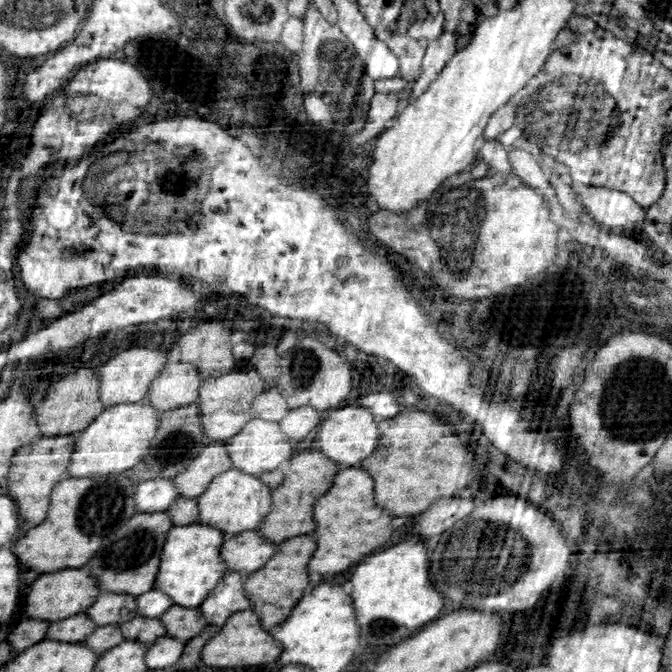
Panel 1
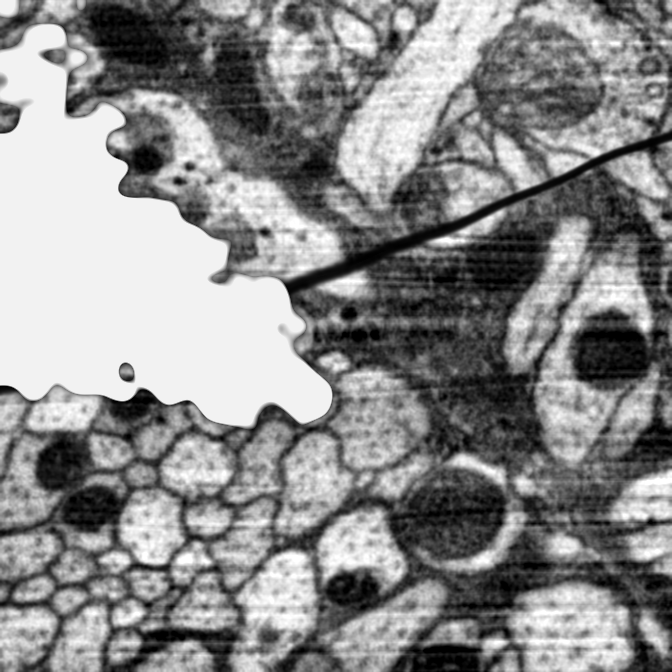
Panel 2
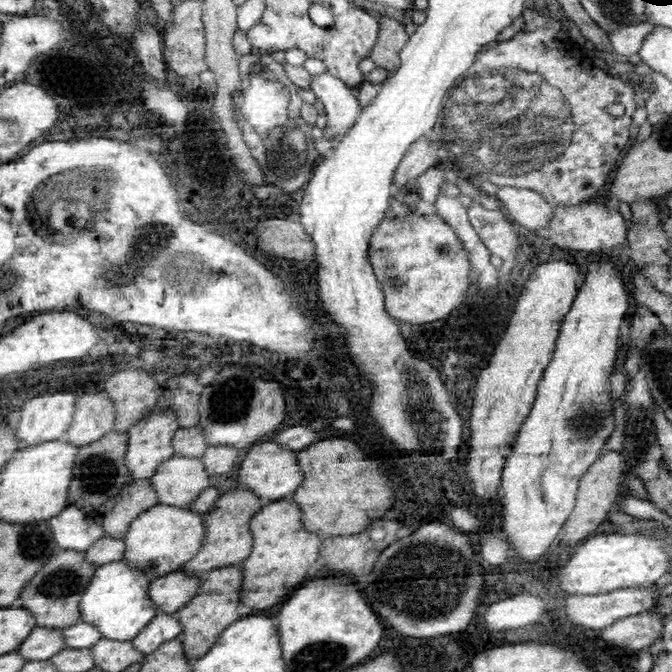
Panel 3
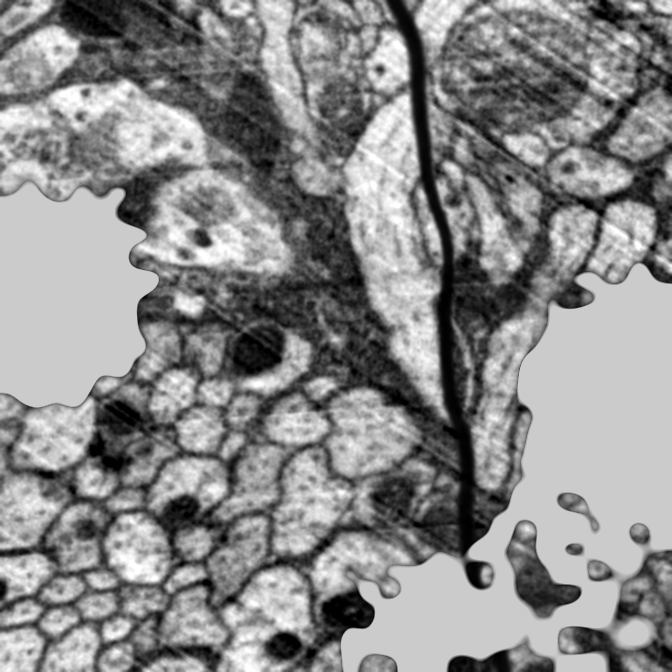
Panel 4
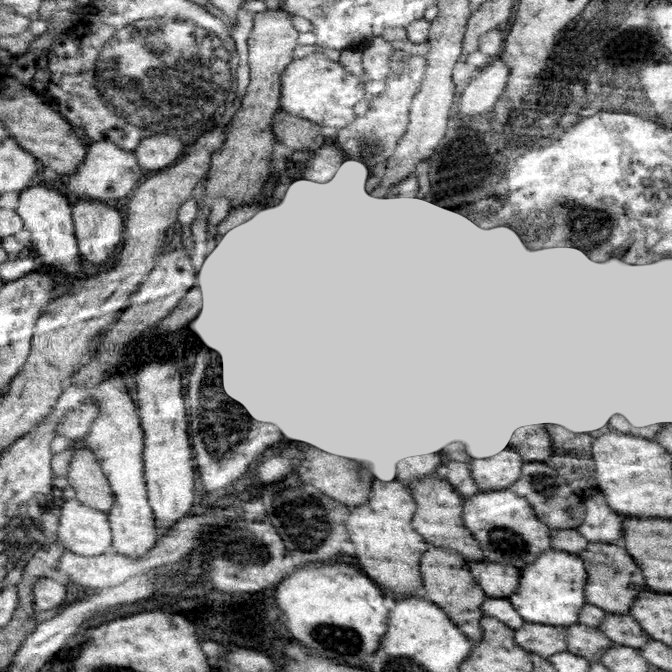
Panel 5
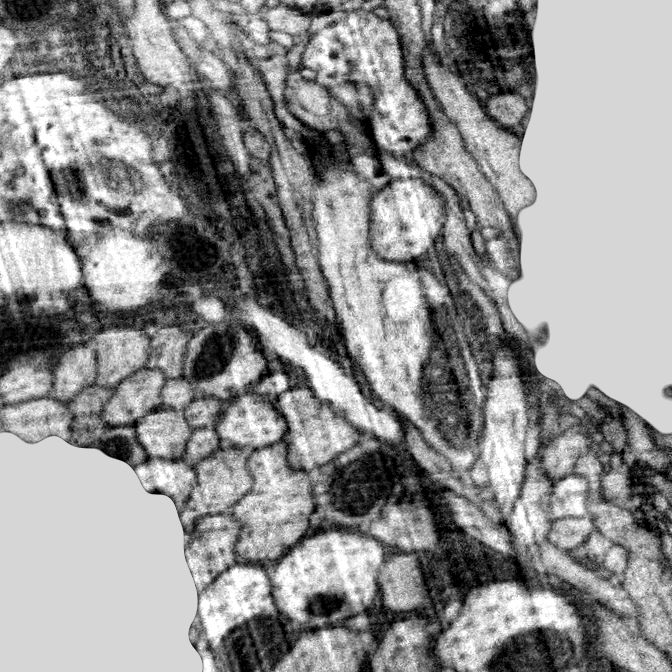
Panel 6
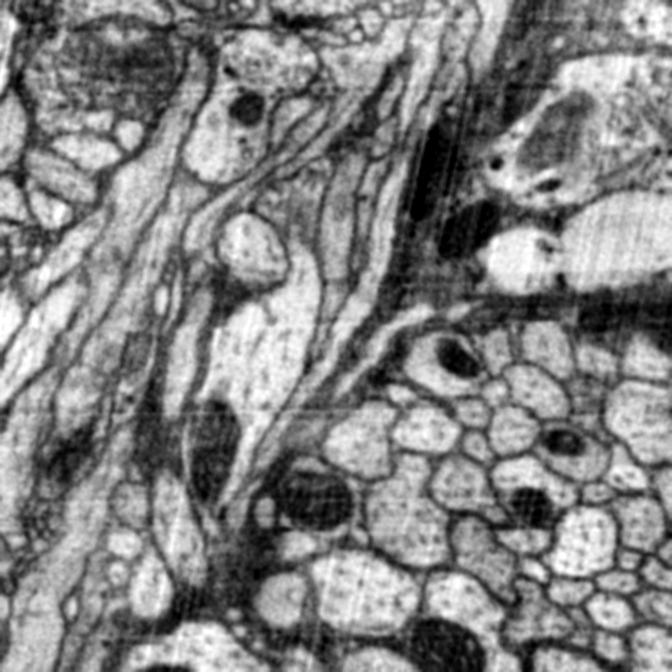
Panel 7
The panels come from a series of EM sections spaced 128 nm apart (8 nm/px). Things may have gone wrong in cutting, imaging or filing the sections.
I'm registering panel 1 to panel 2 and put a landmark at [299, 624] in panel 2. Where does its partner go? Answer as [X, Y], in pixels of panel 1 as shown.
[323, 666]

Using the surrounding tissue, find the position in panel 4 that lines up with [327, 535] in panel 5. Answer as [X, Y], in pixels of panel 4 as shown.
[362, 513]

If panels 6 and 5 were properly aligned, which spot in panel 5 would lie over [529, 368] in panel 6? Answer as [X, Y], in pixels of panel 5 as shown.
[141, 406]

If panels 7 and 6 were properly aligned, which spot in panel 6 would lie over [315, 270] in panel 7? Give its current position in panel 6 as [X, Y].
[329, 259]

